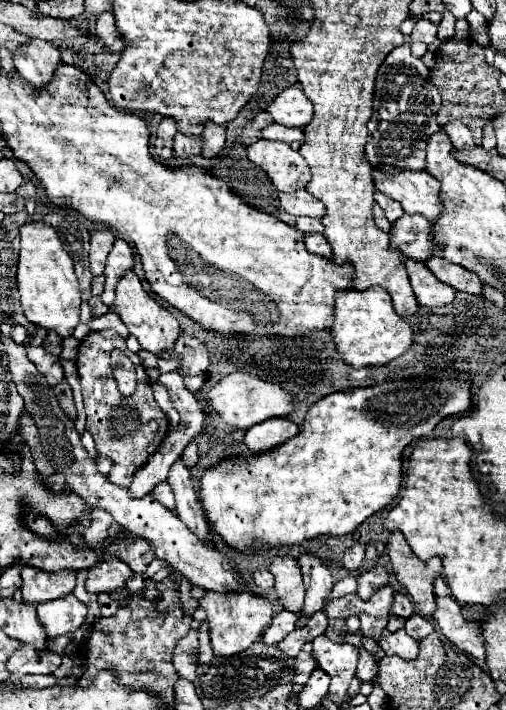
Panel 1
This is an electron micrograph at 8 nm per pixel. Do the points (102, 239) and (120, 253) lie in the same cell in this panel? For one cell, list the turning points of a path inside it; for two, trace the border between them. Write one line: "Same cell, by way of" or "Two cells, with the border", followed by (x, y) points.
Two cells, with the border (104, 273), (106, 261), (109, 257), (109, 252), (111, 251), (111, 248), (113, 247), (113, 244), (115, 243), (117, 236)

